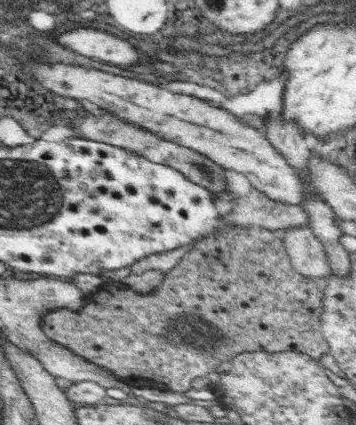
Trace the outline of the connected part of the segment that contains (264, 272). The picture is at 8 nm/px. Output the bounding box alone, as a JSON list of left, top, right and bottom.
[41,232,329,390]

